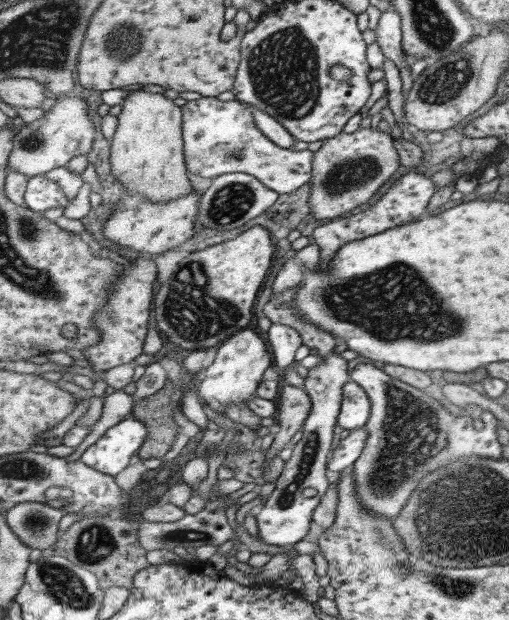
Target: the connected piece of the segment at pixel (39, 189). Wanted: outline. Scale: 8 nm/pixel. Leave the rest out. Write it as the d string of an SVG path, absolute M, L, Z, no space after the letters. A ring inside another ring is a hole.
M43 173L28 178L23 199L24 206L36 212L59 206L65 207L70 202L55 181L47 180Z

